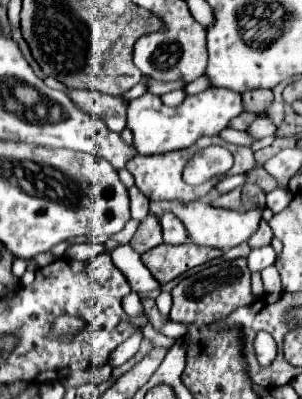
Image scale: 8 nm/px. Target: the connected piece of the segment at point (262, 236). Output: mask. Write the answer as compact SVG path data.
M261 222L259 228L257 228L257 232L247 240L247 244L251 248L261 248L261 246L267 246L271 242L271 238L273 238L273 232L271 232L269 224L267 222Z

